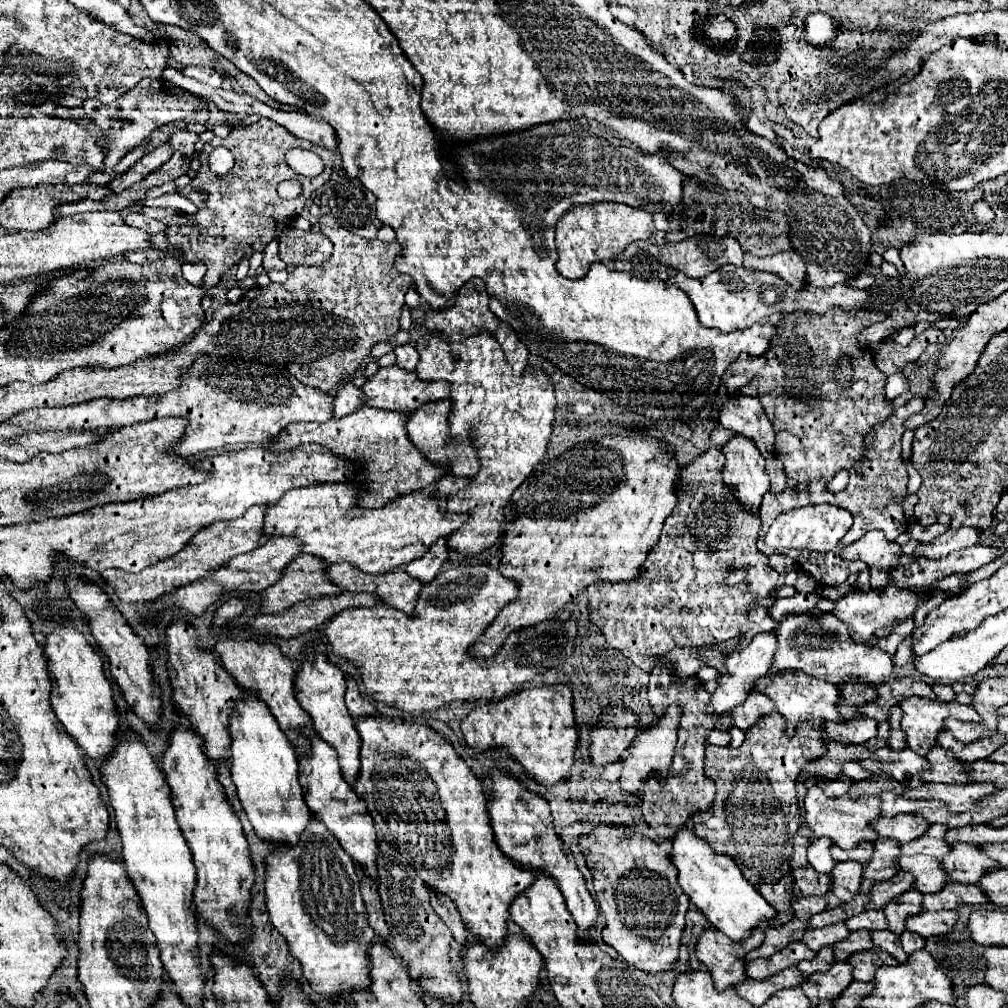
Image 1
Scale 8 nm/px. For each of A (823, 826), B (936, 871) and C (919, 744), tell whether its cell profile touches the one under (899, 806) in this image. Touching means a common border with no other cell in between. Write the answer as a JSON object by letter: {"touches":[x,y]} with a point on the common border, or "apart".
{"A":{"touches":[881,805]},"B":"apart","C":"apart"}

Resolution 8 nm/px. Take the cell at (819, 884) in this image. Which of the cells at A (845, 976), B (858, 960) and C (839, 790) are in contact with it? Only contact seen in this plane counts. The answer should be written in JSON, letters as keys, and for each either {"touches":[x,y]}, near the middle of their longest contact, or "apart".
{"A":"apart","B":"apart","C":"apart"}

